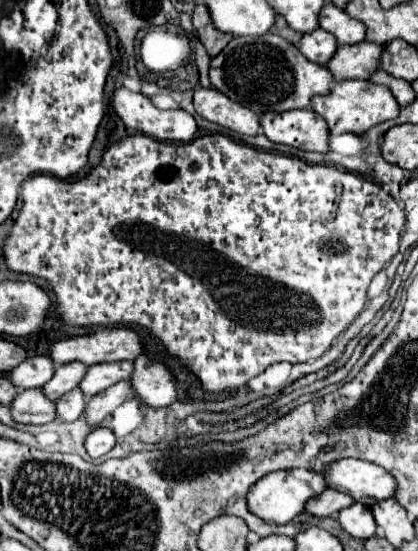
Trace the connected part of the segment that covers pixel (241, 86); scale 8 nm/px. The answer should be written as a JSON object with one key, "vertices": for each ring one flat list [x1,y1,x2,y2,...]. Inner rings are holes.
{"vertices":[[265,33,259,37,231,39,229,45,211,59,209,81,229,99,263,115,267,111,307,109,311,97,329,93,333,75,327,67,307,61,289,41]]}

